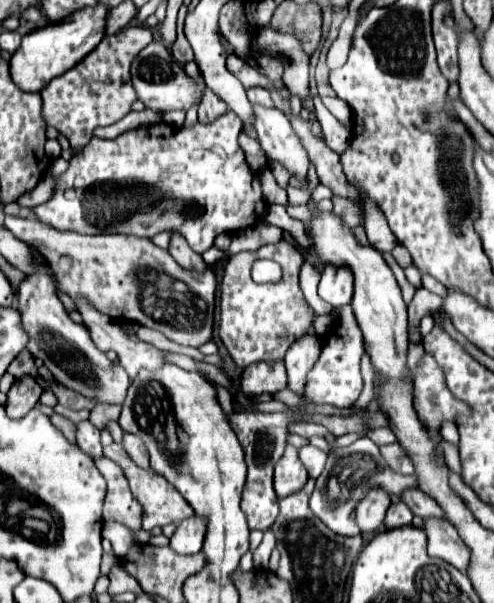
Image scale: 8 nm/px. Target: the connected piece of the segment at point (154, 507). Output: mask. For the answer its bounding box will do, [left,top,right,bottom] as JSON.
[104,443,194,531]

